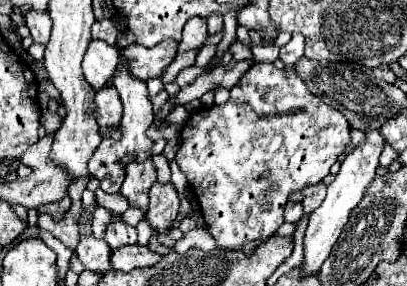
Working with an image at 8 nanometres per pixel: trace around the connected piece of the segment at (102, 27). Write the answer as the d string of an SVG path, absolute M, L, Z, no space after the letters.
M97 20L93 26L93 38L103 40L107 44L115 44L117 40L117 28L109 20Z

